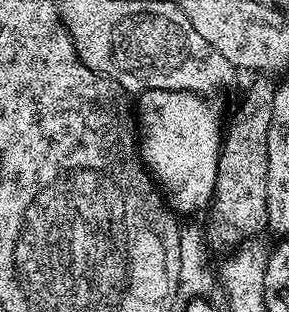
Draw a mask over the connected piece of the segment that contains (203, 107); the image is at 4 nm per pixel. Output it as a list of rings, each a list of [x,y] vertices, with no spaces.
[[[152,89],[143,91],[136,99],[136,127],[140,132],[138,149],[142,163],[150,172],[155,184],[160,188],[167,207],[182,215],[194,215],[207,208],[214,197],[214,182],[218,176],[218,152],[224,131],[218,128],[218,117],[213,107],[203,96],[190,91],[165,91]]]

